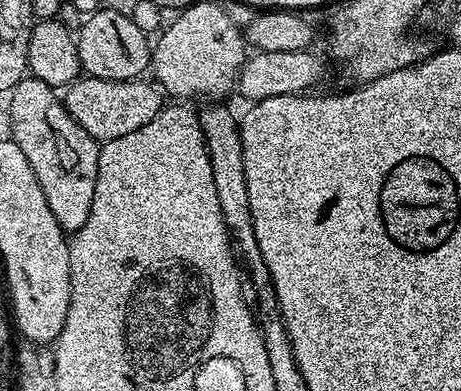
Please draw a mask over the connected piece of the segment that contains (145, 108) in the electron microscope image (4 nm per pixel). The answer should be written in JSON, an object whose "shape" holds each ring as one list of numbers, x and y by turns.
{"shape":[[82,77,69,84,64,91,66,111,96,141,124,137,148,125,164,110,163,92,145,78,96,79]]}

